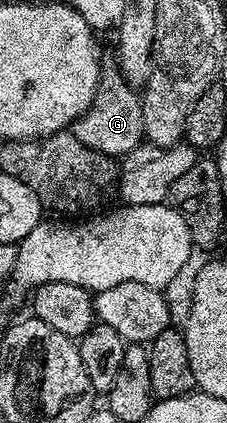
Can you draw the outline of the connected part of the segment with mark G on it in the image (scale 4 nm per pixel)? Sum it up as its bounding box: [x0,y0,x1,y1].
[72,75,146,158]

